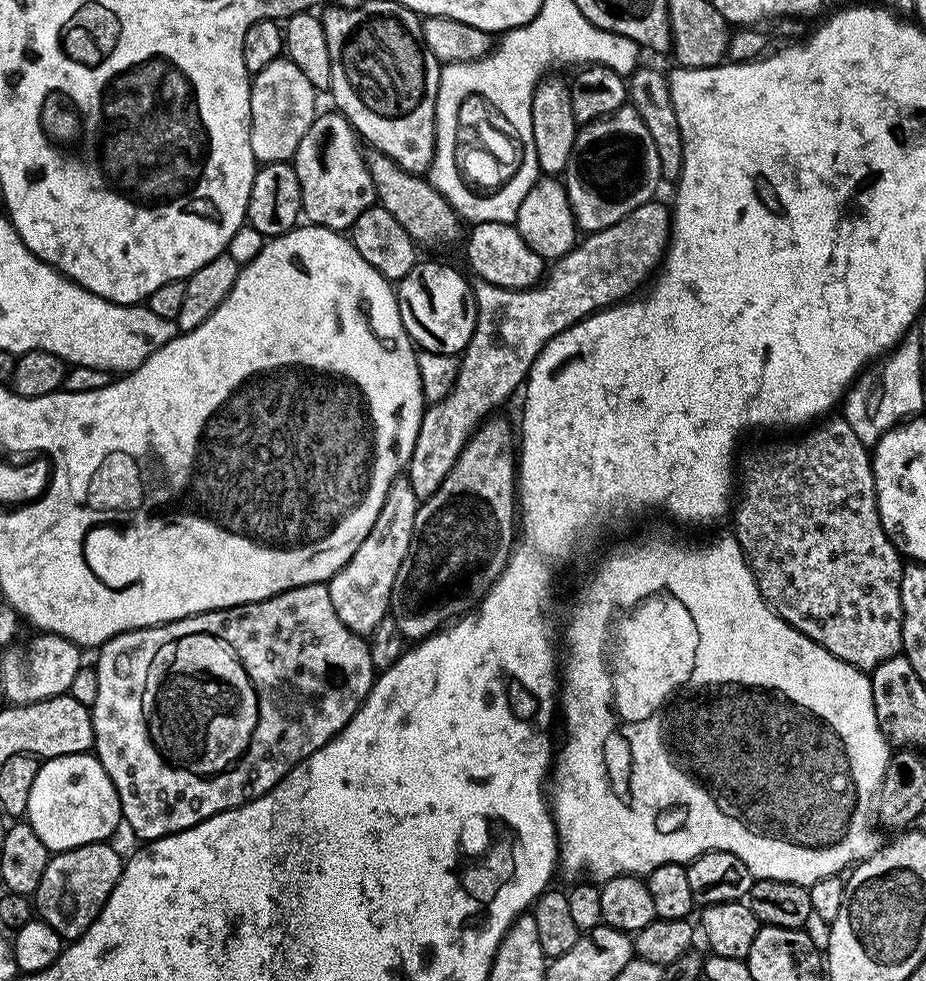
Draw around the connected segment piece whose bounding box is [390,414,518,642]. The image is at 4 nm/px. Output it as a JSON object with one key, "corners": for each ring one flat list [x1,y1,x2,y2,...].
{"corners":[[500,414,493,415,473,432,459,462,452,467,440,490,417,507,416,534,408,551,409,557,398,570,390,605,391,619,398,622,398,630,402,630,405,641,419,642,425,636,439,632,453,618,475,608,502,574,512,552,514,525,518,520,517,471,513,425,511,428]]}

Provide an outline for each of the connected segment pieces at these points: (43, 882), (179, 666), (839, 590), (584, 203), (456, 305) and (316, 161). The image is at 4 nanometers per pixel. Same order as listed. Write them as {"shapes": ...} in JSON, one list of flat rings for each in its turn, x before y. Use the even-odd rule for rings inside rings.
{"shapes":[[[108,842,78,846,74,850,57,852,49,859,34,895,34,908,39,919,53,928,61,941,75,942,84,935,103,910,108,896,120,880,122,856]],[[327,583,291,588,288,592,272,596,269,600,259,600,256,604,239,604,237,608,199,612,197,616,187,616,185,620,174,620,171,624,120,632,99,645,99,652,100,657,94,661,98,674,98,698,94,698,90,706,96,735,94,755,102,762,106,774,118,790,123,823,129,824,144,842,161,840,173,832,192,828,211,816,217,816,219,812,240,808,249,800,257,800,269,792,293,766,314,754,344,729,344,725,367,700,374,683,368,640,352,632,342,622,342,618,338,618,334,602,330,602]],[[843,418,832,419,809,427,801,440,781,448,764,448,745,458,744,469,738,472,734,535,756,575,762,598,774,612,838,659,871,670,902,648,900,583,904,568,876,509,869,449]],[[634,106,614,110,579,129,562,183,568,191,572,215,585,233,614,226,655,197,656,187,662,184,658,150,654,150,654,138,650,138,650,130]],[[417,262,399,281,396,301,404,329,417,349,434,356,459,357,476,329,473,285,448,264],[424,348,424,349,423,349]],[[331,111,332,112,326,113,325,116,324,113,317,115,316,121,314,121,314,123,310,126,310,130,306,130,306,134,302,134,302,142,298,142,298,150,296,151,294,157,294,167,296,169,296,173,298,174,300,189,302,190,302,202,300,203,300,207,303,215,306,217,307,223,316,224,319,228,333,228,335,232,344,232,345,230,351,229,352,223,354,223,354,221,358,218,358,214,362,214,366,209,373,207,373,205,377,203,377,199,376,191,372,185,372,179,368,173,366,156,363,151,360,153,362,144,358,139,355,130,352,128,352,123,350,123,347,118,340,115,339,111]]]}

